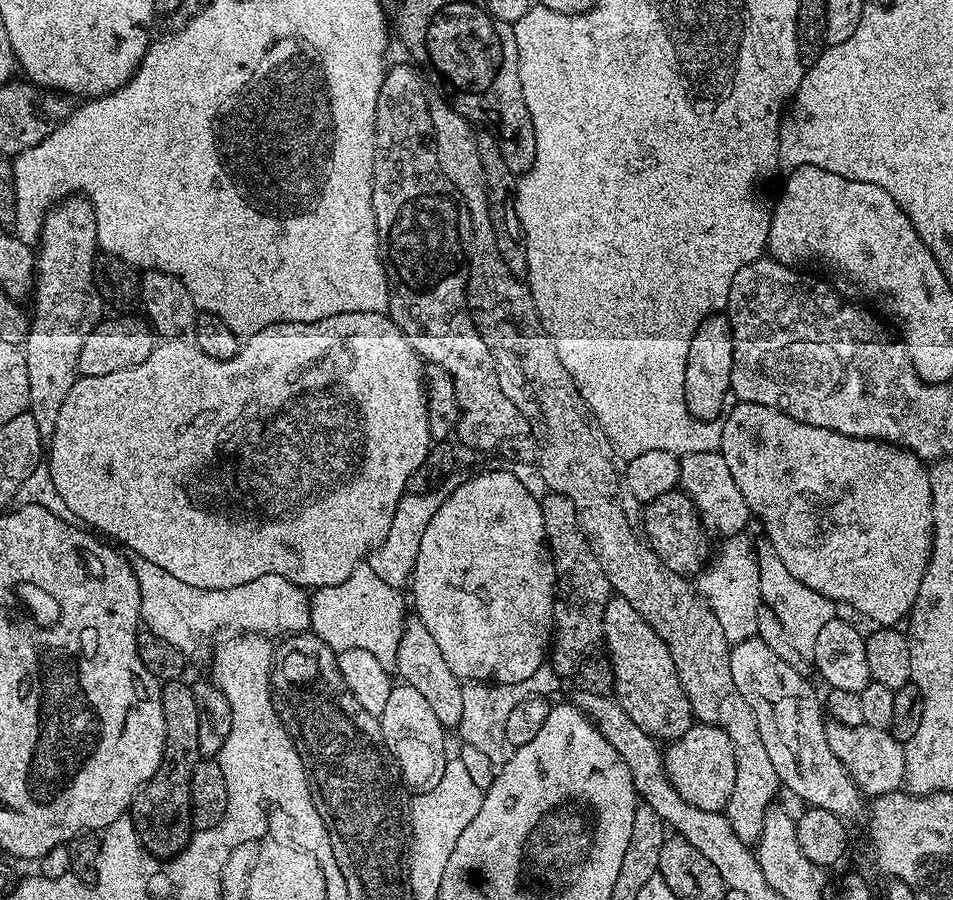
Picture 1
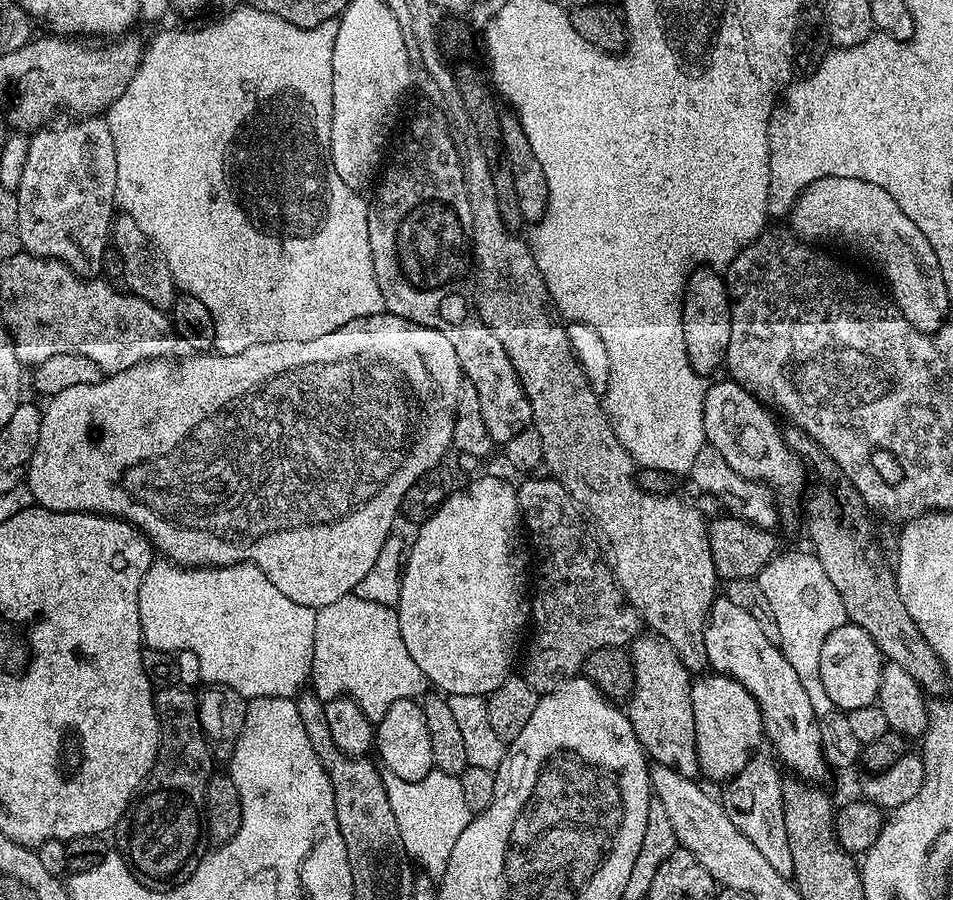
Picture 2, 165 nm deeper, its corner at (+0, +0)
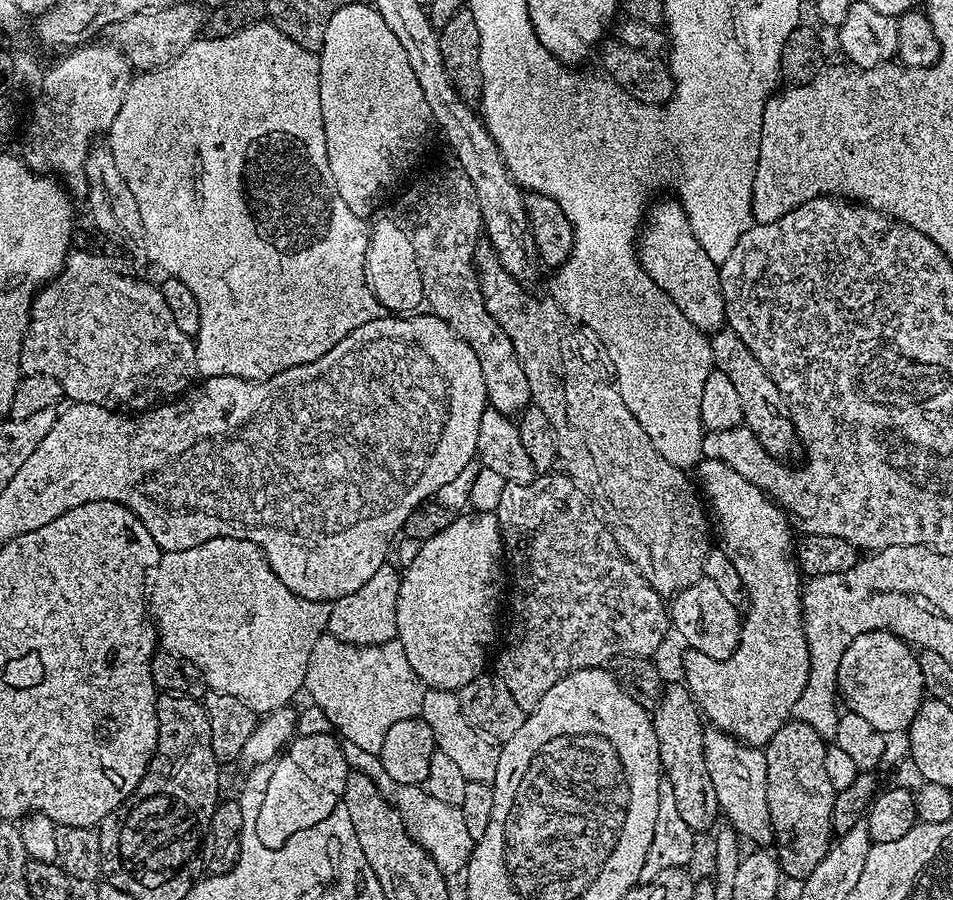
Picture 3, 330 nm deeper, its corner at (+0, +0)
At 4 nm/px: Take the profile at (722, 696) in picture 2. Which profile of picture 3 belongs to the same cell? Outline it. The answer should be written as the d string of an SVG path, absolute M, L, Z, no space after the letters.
M701 459L694 469L694 480L706 501L711 531L715 539L716 536L720 539L718 547L732 560L741 575L747 592L748 616L746 612L746 619L740 625L740 641L730 658L715 660L706 658L706 654L701 652L685 651L682 680L701 717L711 727L722 729L726 735L736 737L751 748L763 748L774 734L778 734L780 727L788 723L794 702L802 696L810 674L810 650L806 646L804 615L800 609L802 573L793 559L793 525L775 500L722 461Z

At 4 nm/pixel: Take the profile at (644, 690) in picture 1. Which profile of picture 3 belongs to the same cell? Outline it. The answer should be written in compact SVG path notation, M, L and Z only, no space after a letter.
M669 683L660 694L660 703L656 705L651 713L654 734L658 738L658 754L660 755L660 767L663 779L674 786L674 803L678 805L678 811L682 813L682 818L686 826L690 826L693 832L703 834L708 827L711 829L717 823L721 815L718 806L718 794L714 794L714 782L710 782L710 774L706 770L706 758L704 757L704 729L705 721L700 715L699 708L696 707L695 700L688 693L687 687L683 683Z

